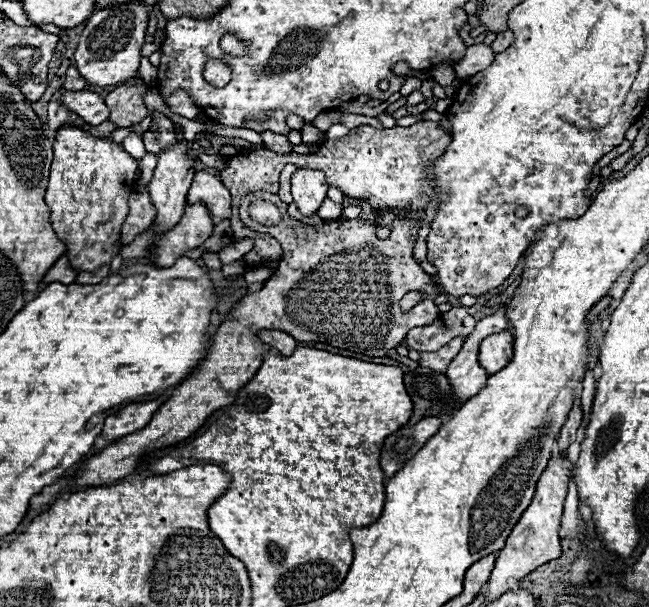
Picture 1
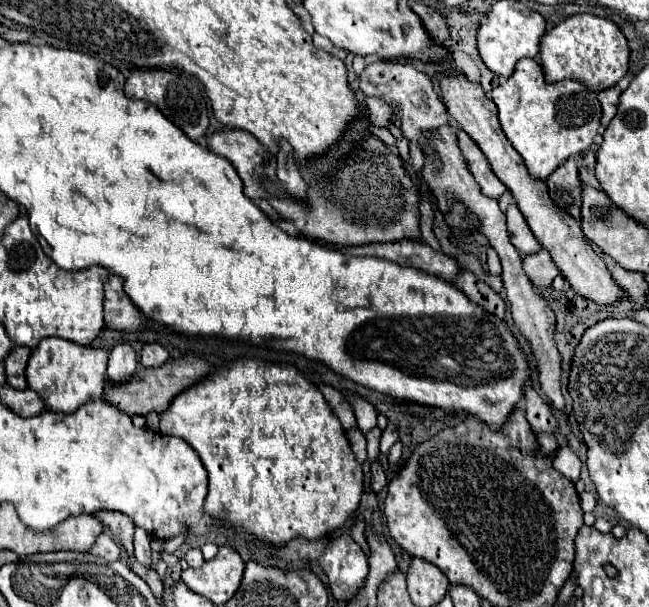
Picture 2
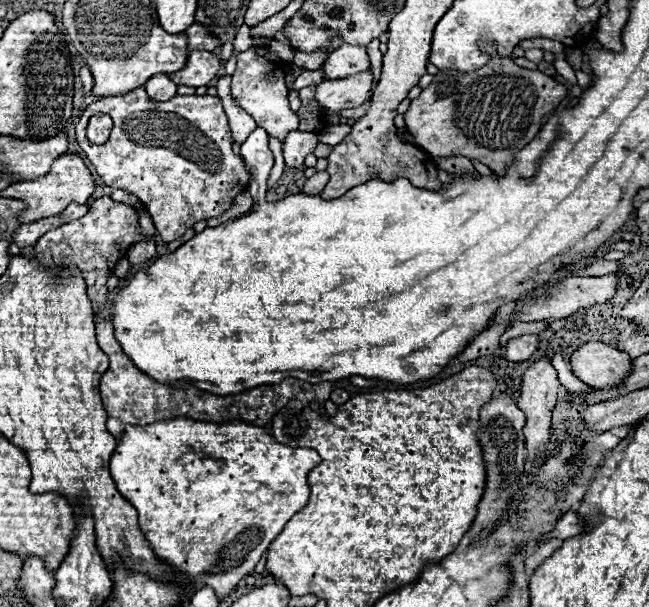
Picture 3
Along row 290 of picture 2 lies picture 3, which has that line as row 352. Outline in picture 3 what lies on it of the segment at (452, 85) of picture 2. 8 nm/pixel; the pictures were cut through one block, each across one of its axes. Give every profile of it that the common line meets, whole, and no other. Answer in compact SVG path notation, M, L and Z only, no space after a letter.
M588 342L572 354L570 368L592 388L618 388L630 374L632 360L618 348L602 342Z

